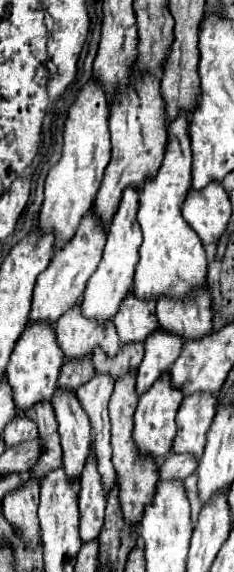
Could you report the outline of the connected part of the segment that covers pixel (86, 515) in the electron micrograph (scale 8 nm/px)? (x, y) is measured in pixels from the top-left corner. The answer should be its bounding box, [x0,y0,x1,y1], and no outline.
[79,453,107,543]

